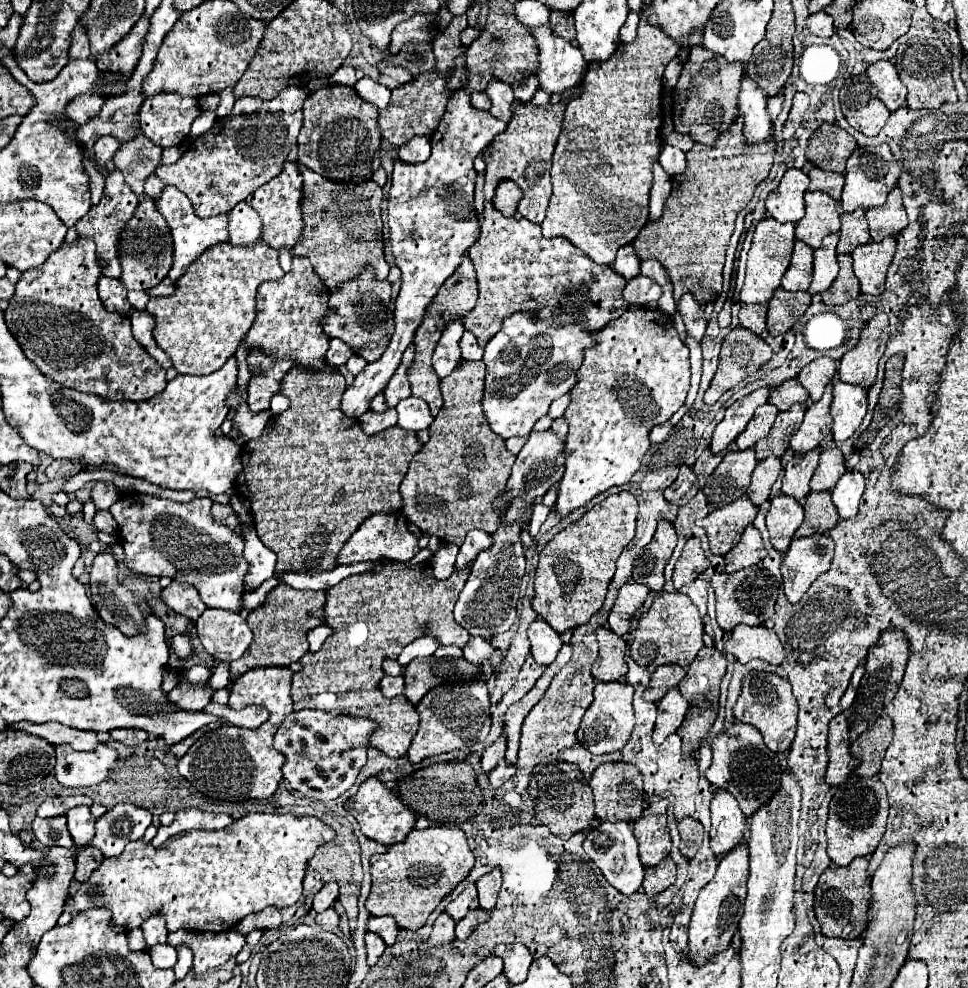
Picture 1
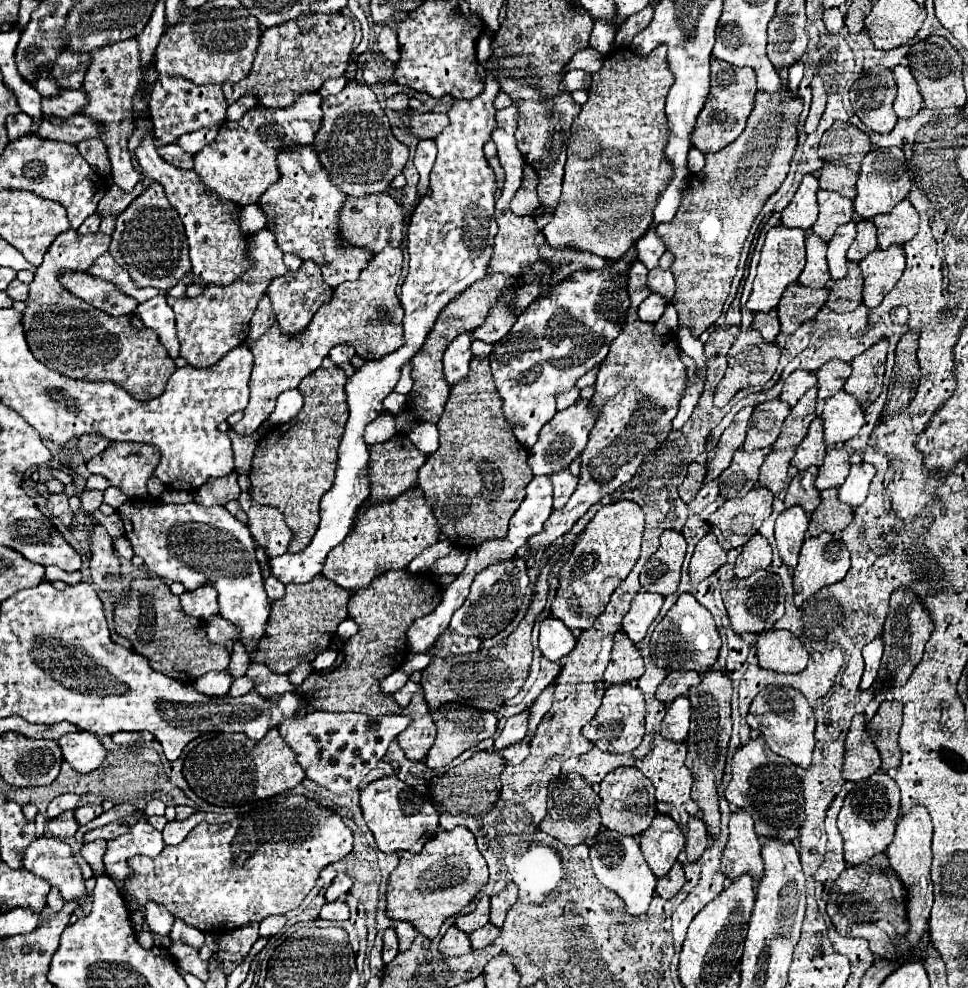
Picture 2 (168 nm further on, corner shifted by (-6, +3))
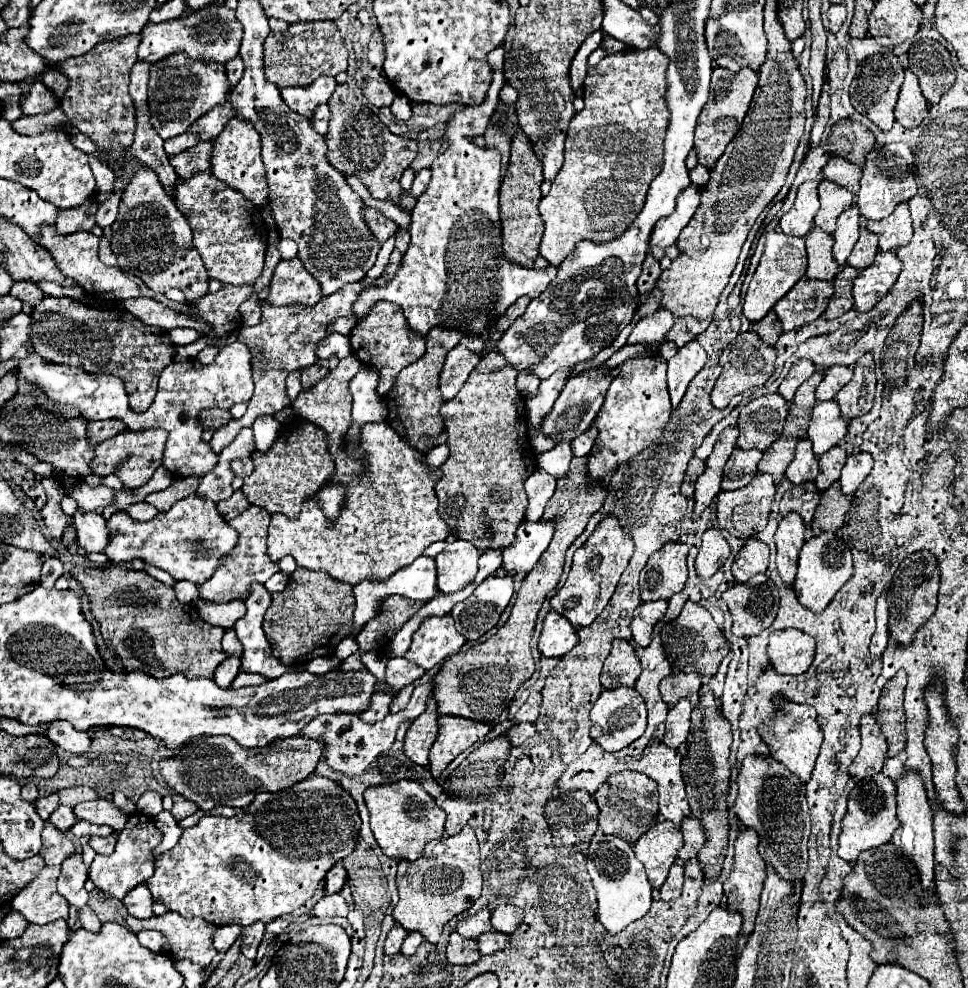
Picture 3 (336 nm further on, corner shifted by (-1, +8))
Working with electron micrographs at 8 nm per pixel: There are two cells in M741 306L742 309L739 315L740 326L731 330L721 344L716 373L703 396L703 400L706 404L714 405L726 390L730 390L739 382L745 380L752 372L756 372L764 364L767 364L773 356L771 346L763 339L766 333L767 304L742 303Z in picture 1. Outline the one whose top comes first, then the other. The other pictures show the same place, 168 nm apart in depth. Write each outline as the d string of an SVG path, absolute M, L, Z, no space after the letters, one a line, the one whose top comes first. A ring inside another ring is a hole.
M742 303L740 310L740 326L751 330L758 336L766 333L767 304Z
M738 326L738 328L734 328L734 330L729 332L721 344L716 373L703 396L703 400L706 404L714 405L726 390L730 390L739 382L745 380L752 372L756 372L764 364L768 363L773 356L773 350L763 338L764 336L758 336L742 326Z

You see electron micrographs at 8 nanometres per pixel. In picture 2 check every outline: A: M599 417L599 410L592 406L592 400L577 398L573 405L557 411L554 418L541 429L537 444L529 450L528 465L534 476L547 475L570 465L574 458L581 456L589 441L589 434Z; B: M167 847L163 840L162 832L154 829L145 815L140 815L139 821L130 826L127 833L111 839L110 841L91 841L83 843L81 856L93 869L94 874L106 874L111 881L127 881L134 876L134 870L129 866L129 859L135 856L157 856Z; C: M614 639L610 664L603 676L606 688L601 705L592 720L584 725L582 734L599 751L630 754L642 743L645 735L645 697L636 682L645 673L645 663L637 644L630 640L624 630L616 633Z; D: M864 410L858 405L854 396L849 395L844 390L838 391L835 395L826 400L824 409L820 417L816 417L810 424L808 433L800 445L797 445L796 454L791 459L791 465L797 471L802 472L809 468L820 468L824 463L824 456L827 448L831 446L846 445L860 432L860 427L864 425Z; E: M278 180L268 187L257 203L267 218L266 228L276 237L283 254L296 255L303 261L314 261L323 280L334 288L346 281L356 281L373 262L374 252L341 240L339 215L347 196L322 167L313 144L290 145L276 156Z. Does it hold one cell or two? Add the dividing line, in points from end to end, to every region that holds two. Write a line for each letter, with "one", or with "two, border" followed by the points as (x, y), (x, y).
A: one
B: two, border (107, 841), (106, 850), (102, 858), (102, 867), (105, 873)
C: two, border (635, 681), (620, 683), (606, 685)
D: two, border (820, 417), (823, 442), (827, 447)
E: one

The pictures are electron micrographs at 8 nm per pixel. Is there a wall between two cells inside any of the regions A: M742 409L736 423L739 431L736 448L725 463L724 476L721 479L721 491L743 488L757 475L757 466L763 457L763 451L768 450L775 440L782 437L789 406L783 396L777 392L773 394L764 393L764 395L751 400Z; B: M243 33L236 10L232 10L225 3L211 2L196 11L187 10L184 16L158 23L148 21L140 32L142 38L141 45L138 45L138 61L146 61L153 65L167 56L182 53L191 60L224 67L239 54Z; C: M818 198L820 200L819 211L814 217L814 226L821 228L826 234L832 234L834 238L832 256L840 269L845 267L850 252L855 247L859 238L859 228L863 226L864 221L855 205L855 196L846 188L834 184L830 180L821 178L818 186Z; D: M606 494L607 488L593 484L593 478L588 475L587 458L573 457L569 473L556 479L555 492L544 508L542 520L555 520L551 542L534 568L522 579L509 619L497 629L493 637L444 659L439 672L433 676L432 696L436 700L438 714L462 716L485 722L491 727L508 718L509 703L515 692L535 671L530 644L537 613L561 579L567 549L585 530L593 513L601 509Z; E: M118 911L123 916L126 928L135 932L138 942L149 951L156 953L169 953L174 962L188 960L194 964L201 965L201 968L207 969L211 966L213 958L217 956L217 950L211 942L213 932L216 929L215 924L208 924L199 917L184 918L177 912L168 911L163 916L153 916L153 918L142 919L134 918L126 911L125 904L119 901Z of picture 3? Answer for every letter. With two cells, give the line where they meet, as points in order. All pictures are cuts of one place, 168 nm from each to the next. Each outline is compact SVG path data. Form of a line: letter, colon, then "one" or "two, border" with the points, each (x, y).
A: two, border (736, 447), (742, 449), (756, 448), (762, 451)
B: one
C: two, border (854, 204), (847, 207), (836, 218), (835, 229), (832, 234)
D: one
E: two, border (135, 934), (143, 929), (159, 931), (166, 938), (169, 952)

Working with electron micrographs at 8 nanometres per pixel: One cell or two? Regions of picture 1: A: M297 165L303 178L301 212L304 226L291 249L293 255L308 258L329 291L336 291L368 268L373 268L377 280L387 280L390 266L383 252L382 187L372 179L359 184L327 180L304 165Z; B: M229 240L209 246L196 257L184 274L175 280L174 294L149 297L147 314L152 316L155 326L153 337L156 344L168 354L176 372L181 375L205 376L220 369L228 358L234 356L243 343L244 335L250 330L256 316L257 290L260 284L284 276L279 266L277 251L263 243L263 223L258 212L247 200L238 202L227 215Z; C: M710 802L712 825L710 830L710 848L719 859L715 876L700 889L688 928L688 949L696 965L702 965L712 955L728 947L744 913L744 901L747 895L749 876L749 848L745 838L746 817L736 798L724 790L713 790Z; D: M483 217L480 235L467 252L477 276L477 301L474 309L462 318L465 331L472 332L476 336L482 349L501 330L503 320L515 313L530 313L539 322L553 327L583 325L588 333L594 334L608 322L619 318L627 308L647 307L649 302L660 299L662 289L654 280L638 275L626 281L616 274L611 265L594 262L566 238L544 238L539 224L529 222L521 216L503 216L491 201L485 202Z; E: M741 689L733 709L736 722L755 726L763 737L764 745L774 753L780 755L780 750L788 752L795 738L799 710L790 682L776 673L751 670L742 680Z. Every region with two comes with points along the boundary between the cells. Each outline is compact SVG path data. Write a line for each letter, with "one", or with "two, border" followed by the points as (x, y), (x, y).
A: one
B: two, border (227, 242), (237, 246), (262, 243)
C: two, border (745, 840), (741, 840), (734, 847), (731, 847), (719, 859)
D: two, border (627, 281), (621, 289), (621, 295), (623, 301), (629, 306)
E: one

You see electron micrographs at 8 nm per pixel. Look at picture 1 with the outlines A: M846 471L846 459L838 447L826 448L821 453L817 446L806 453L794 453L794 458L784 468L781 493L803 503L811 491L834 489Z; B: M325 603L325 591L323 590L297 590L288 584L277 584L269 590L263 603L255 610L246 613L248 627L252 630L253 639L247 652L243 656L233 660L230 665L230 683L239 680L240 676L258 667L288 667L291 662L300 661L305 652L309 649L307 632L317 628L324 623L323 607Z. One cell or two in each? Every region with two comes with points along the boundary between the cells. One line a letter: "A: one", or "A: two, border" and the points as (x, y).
A: two, border (820, 452), (818, 463), (809, 479), (808, 485), (811, 490)
B: one

